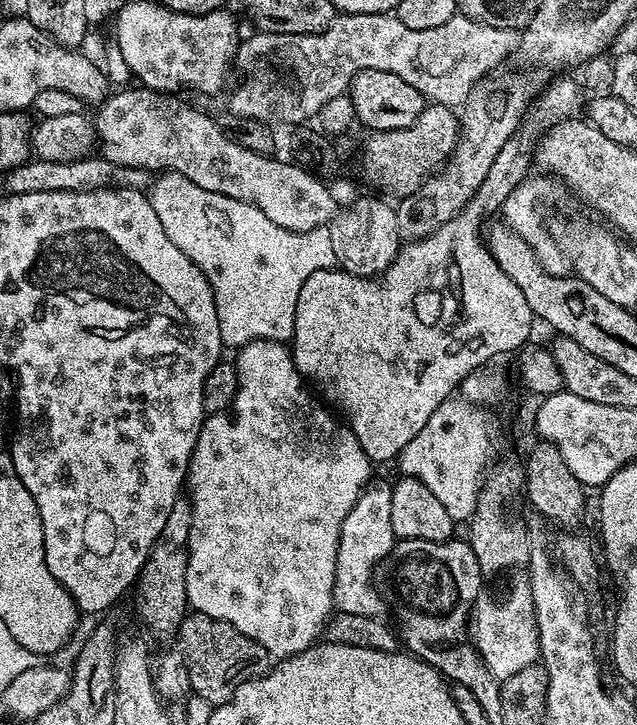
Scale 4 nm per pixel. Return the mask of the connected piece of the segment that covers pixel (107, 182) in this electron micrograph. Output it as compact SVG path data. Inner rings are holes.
M87 156L70 163L29 159L16 168L7 171L6 189L11 195L50 191L88 191L100 188L147 189L152 182L152 174L140 167L118 166L101 156Z

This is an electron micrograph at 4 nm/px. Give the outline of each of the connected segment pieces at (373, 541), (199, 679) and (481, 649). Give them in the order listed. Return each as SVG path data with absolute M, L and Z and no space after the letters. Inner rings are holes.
M379 478L373 479L361 492L350 514L346 514L346 522L342 522L332 603L346 614L362 614L377 618L385 615L383 612L386 612L386 601L374 583L374 569L387 558L394 543L390 526L391 497L392 484Z
M192 612L185 616L180 624L179 640L178 651L189 671L191 691L196 696L200 695L208 706L225 704L234 694L234 690L242 686L242 682L265 676L274 663L266 646L258 646L254 638L246 638L246 634L242 634L242 630L234 630L230 622L210 618L201 612Z
M520 570L515 576L516 585L501 604L495 604L488 594L482 594L476 599L470 617L470 639L476 645L482 662L486 662L490 674L494 674L494 678L501 682L518 674L518 670L526 670L526 666L537 663L540 658L536 615L532 612L532 589L528 586L528 574L527 571Z

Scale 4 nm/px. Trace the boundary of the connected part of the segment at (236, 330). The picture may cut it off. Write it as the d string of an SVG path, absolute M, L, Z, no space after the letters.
M177 172L157 175L150 188L150 199L162 222L162 230L166 230L166 238L170 238L170 242L174 242L174 246L178 246L178 250L182 250L182 254L186 254L186 258L202 270L206 282L210 282L214 306L218 310L221 345L228 347L229 344L232 350L239 350L255 340L291 341L298 294L306 278L318 270L329 270L336 264L329 229L323 227L309 232L291 232L282 226L274 226L262 210L241 200L202 190L202 186L194 186L190 178L182 178L182 174Z

